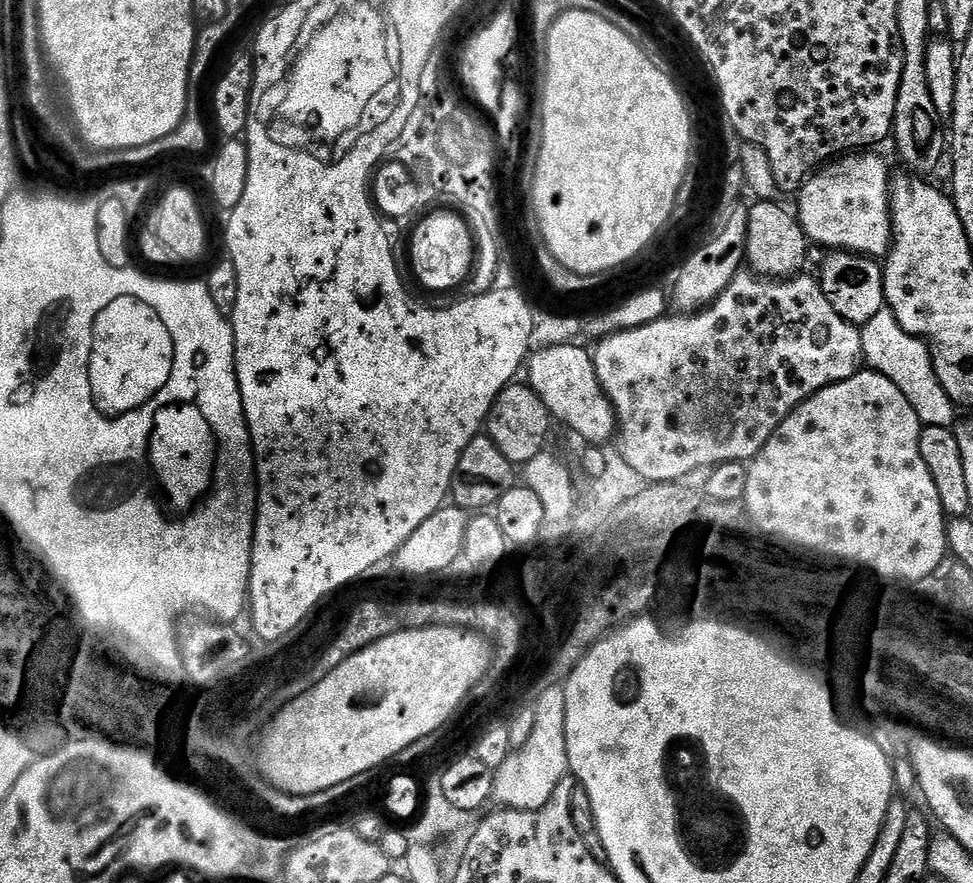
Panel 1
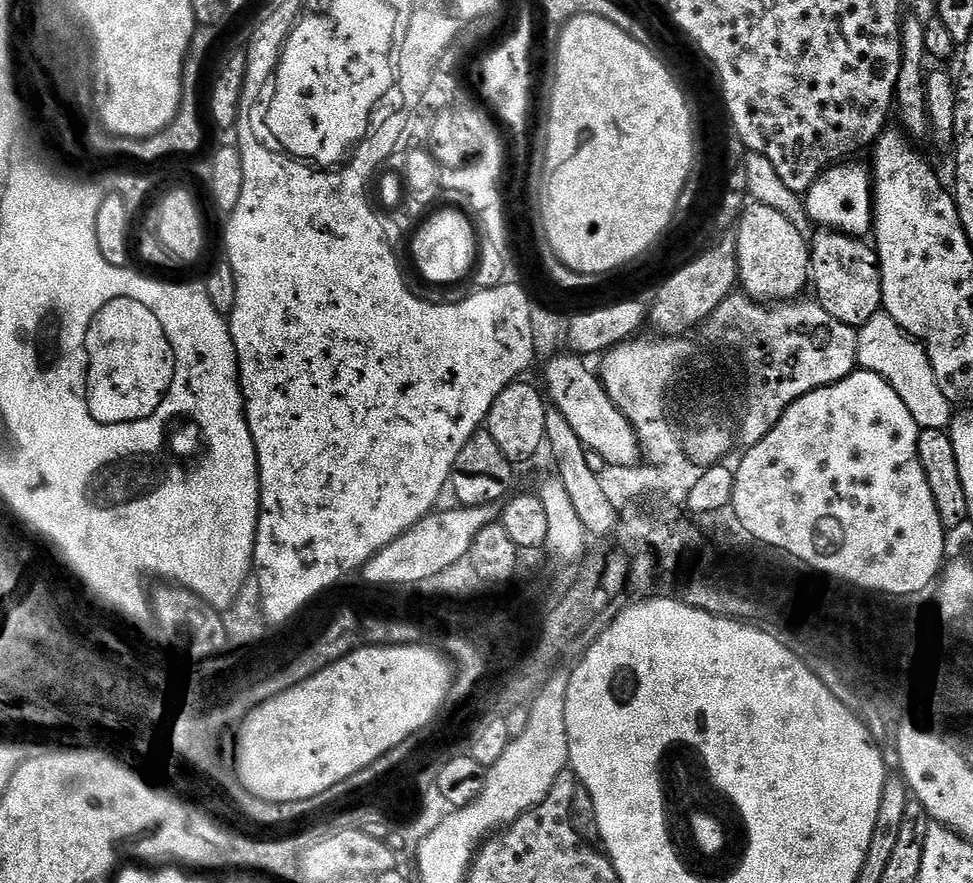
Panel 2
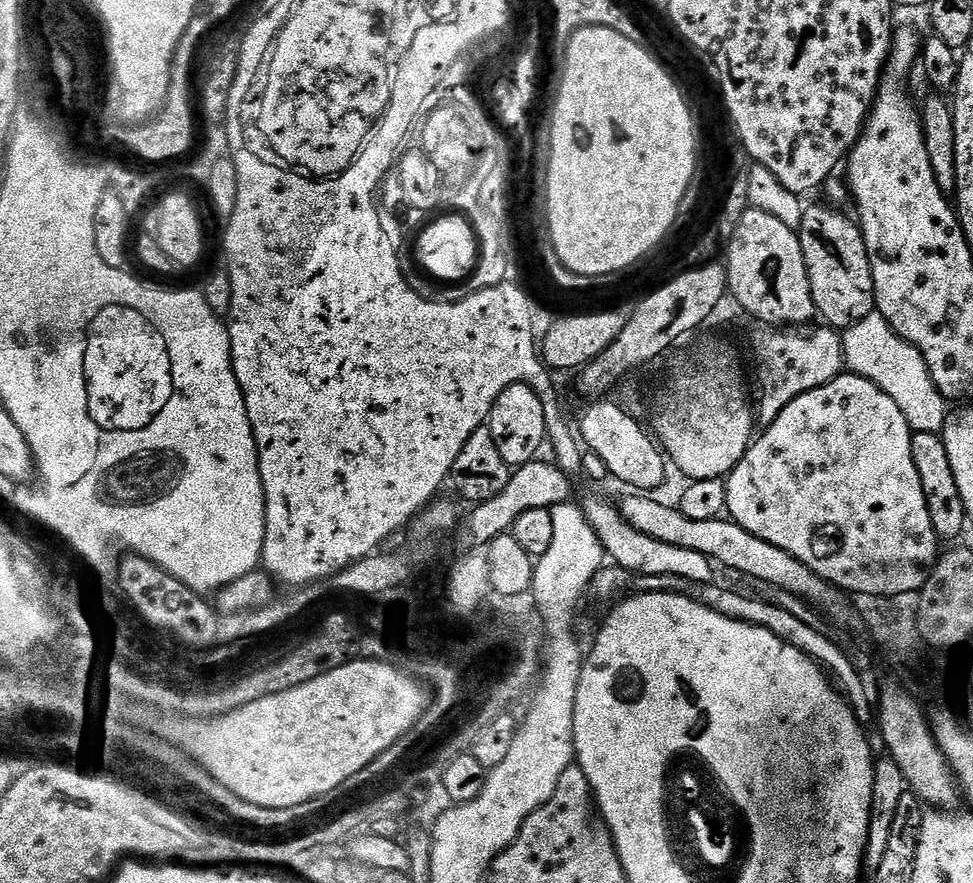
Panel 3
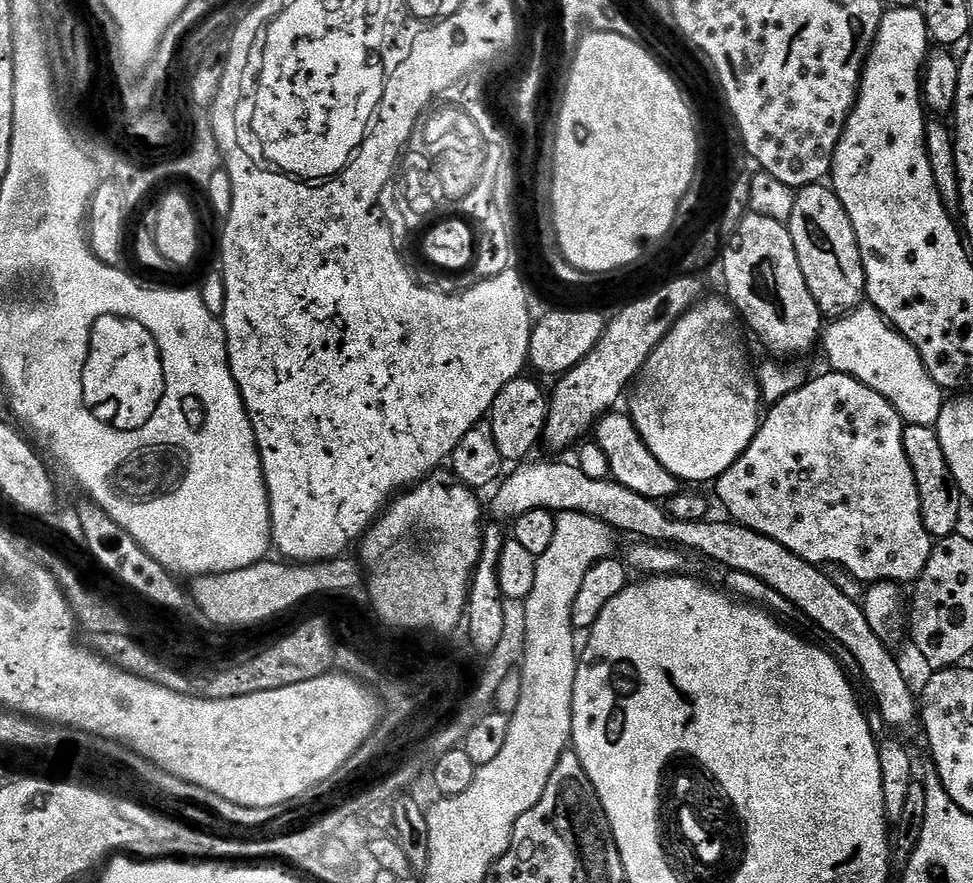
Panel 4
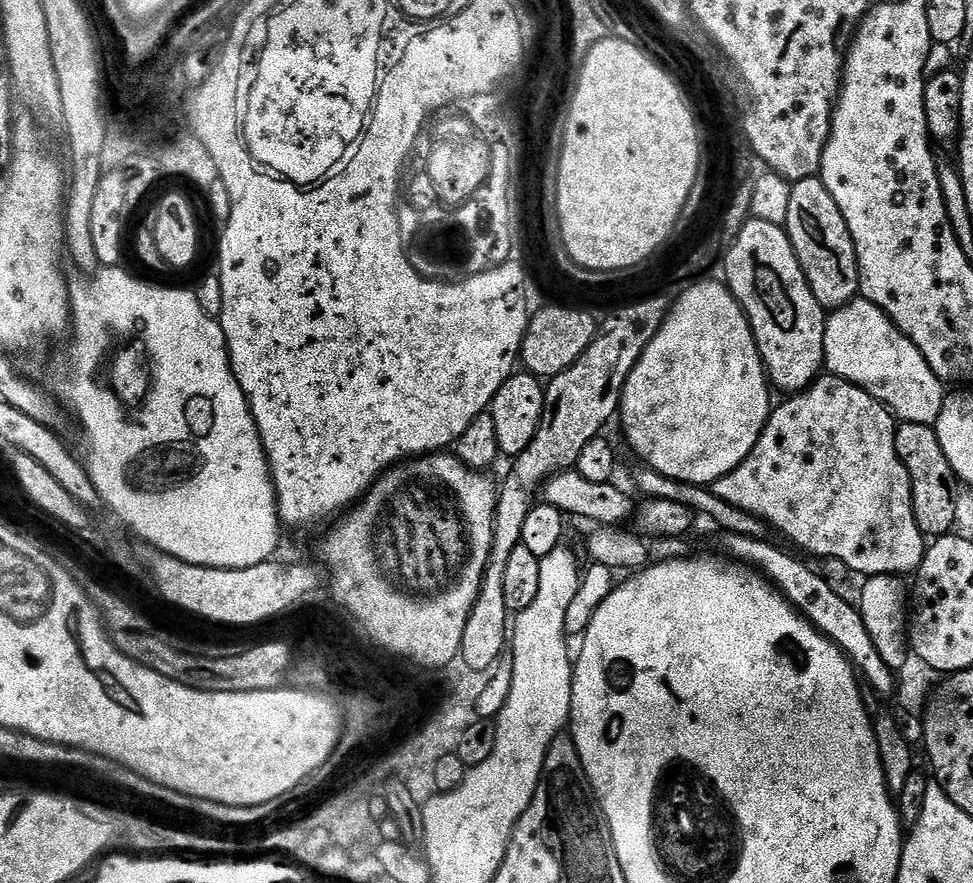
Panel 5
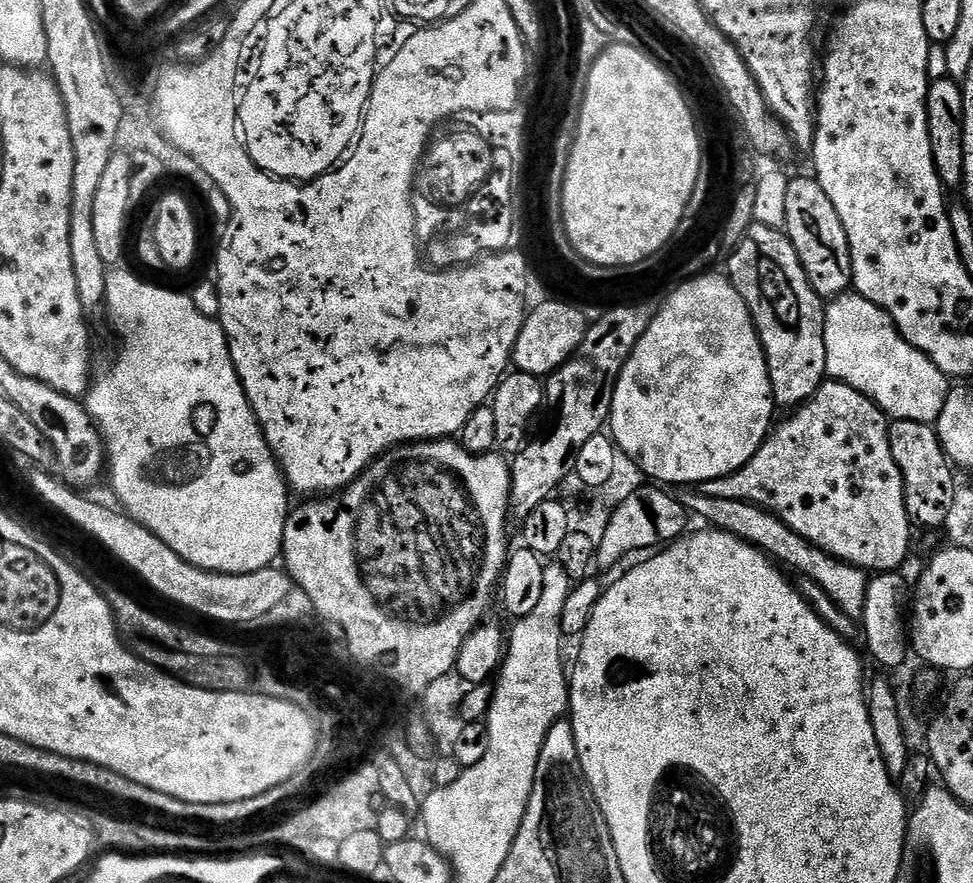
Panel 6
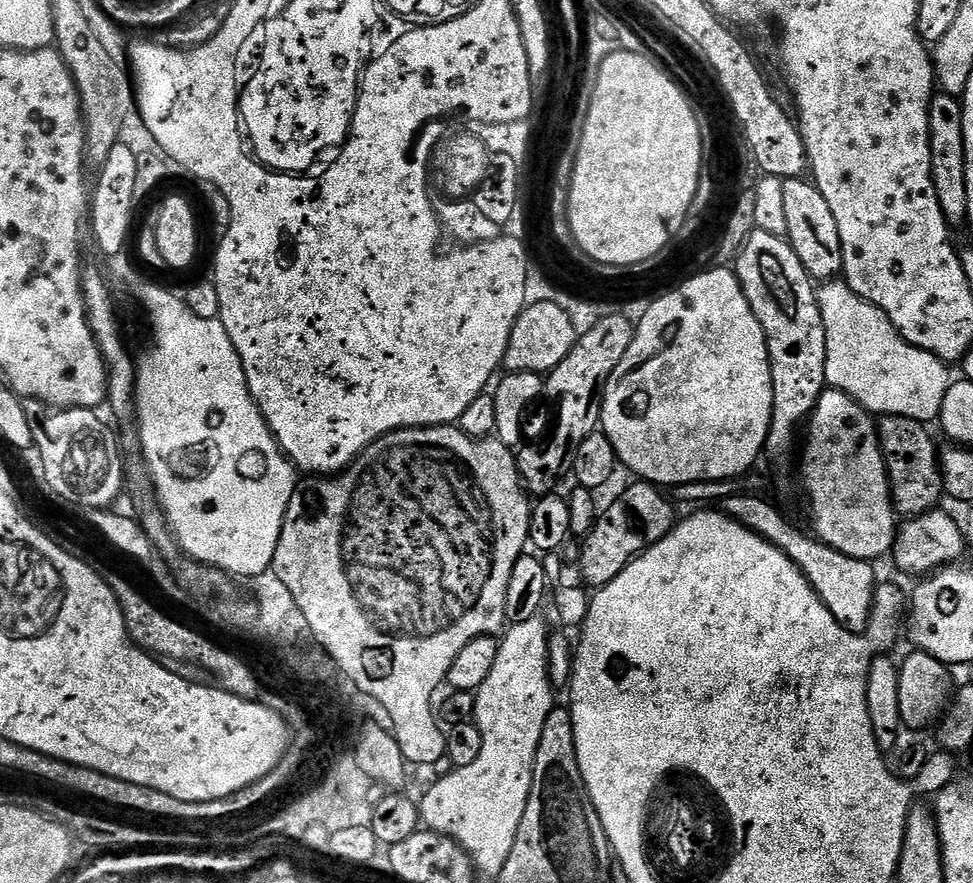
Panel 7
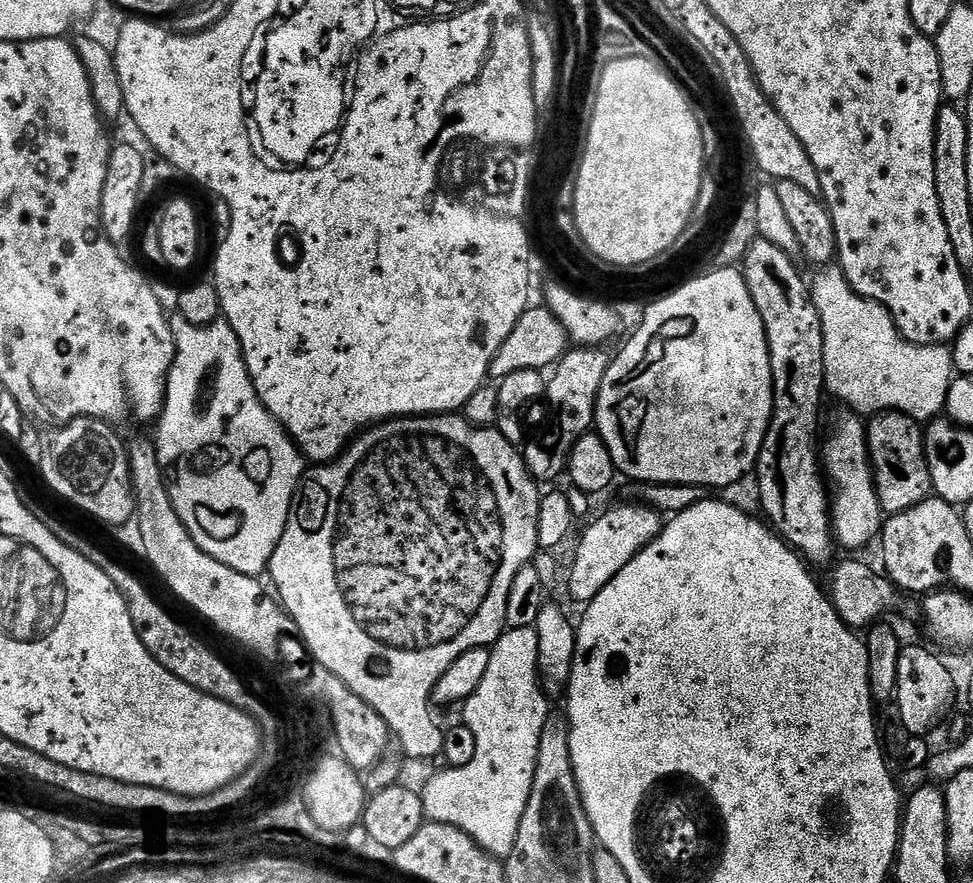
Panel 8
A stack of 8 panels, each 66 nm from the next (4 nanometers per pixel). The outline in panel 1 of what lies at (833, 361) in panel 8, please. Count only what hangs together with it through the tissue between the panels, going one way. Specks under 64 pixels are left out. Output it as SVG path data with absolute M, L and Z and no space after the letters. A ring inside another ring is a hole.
M885 310L874 314L874 318L870 318L870 322L860 328L860 337L864 351L863 363L871 371L890 378L890 382L894 382L894 386L898 386L898 390L906 394L906 402L914 406L914 414L918 414L921 425L946 428L957 419L957 405L952 403L946 390L942 390L942 382L938 382L938 374L932 365L928 345L917 336L902 330L902 326L893 318L891 312Z

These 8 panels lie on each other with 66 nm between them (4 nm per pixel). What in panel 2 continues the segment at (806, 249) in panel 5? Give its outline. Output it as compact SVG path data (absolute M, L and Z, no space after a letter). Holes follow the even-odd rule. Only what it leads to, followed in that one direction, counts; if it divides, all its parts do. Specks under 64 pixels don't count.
M831 230L817 231L816 237L810 240L810 284L816 293L814 299L821 304L838 322L859 330L874 314L881 311L884 299L882 298L882 278L880 277L880 263L876 261L876 249L864 245L863 239L847 236L845 232L833 232Z

